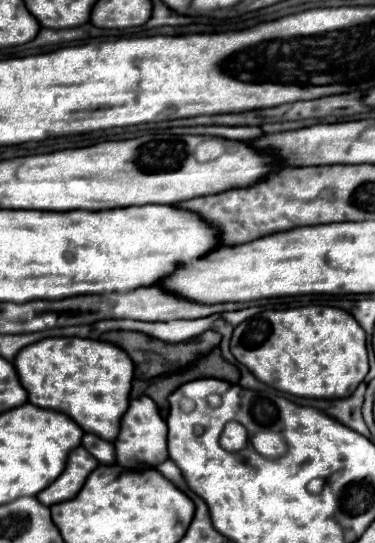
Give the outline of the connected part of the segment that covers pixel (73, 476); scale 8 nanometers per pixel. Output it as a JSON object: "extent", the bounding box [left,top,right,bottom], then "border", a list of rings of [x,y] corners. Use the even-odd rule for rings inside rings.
{"extent":[36,446,98,506],"border":[[[78,446],[76,450],[70,452],[64,472],[48,488],[44,488],[44,492],[40,492],[36,498],[44,506],[70,500],[72,496],[76,496],[76,492],[80,492],[80,488],[84,486],[84,480],[96,466],[98,466],[98,460],[92,454],[88,454],[82,446]]]}

